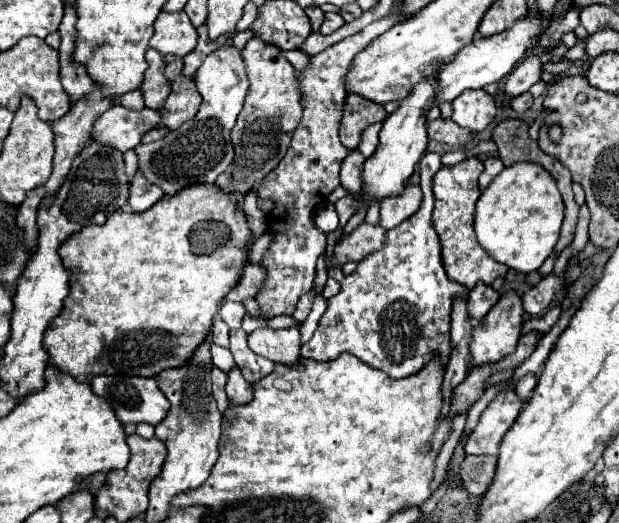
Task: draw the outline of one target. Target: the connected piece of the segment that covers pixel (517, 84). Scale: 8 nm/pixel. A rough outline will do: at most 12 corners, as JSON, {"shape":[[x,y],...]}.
{"shape":[[539,49],[511,71],[505,93],[509,97],[529,91],[541,79]]}

